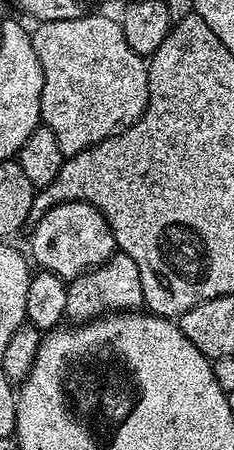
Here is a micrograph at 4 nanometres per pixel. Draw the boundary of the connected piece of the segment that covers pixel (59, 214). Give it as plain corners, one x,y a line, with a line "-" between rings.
73,201
52,207
38,221
33,222
34,234
30,237
30,249
28,253
35,262
39,261
41,268
48,273
54,273
63,279
73,279
102,265
109,257
116,252
114,236
104,219
104,215
96,207
92,207
86,201

